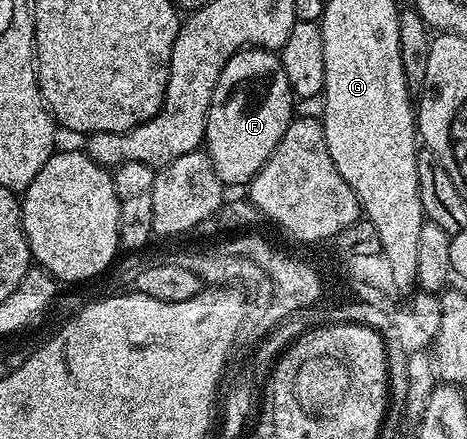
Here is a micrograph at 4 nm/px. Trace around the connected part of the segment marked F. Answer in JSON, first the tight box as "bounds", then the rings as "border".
{"bounds":[203,47,293,187],"border":[[[248,47],[233,54],[219,73],[203,132],[205,152],[213,163],[213,171],[217,171],[217,179],[227,187],[246,186],[250,183],[257,171],[261,171],[269,155],[273,155],[277,143],[281,143],[281,135],[285,135],[292,119],[293,94],[289,79],[285,79],[283,65],[279,62],[279,53],[270,49]]]}

